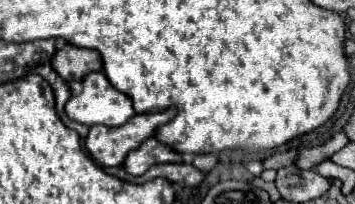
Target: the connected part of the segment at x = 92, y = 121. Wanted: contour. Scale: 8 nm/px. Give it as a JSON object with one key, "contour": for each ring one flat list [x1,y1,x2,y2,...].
{"contour":[[103,71,89,73,83,79,83,91,77,97,71,97,67,107,67,115,83,125,107,125,117,127,123,125,129,117,135,115,133,101,117,91]]}

